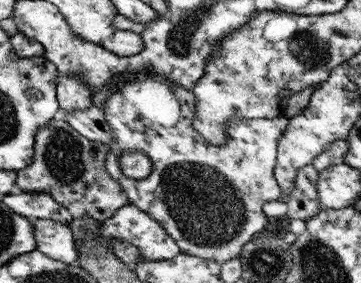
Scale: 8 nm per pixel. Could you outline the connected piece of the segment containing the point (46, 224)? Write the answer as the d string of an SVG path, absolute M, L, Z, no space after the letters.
M33 219L36 233L36 249L50 258L76 265L78 251L71 228L52 219Z

